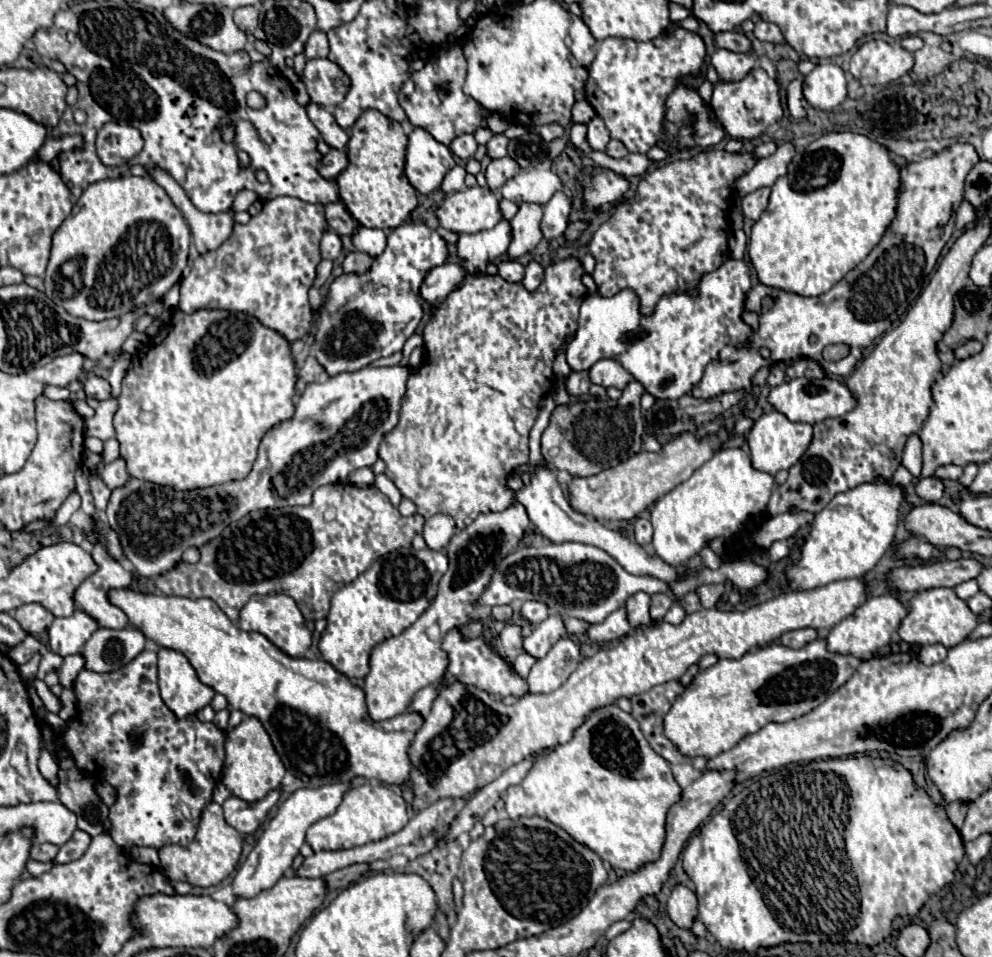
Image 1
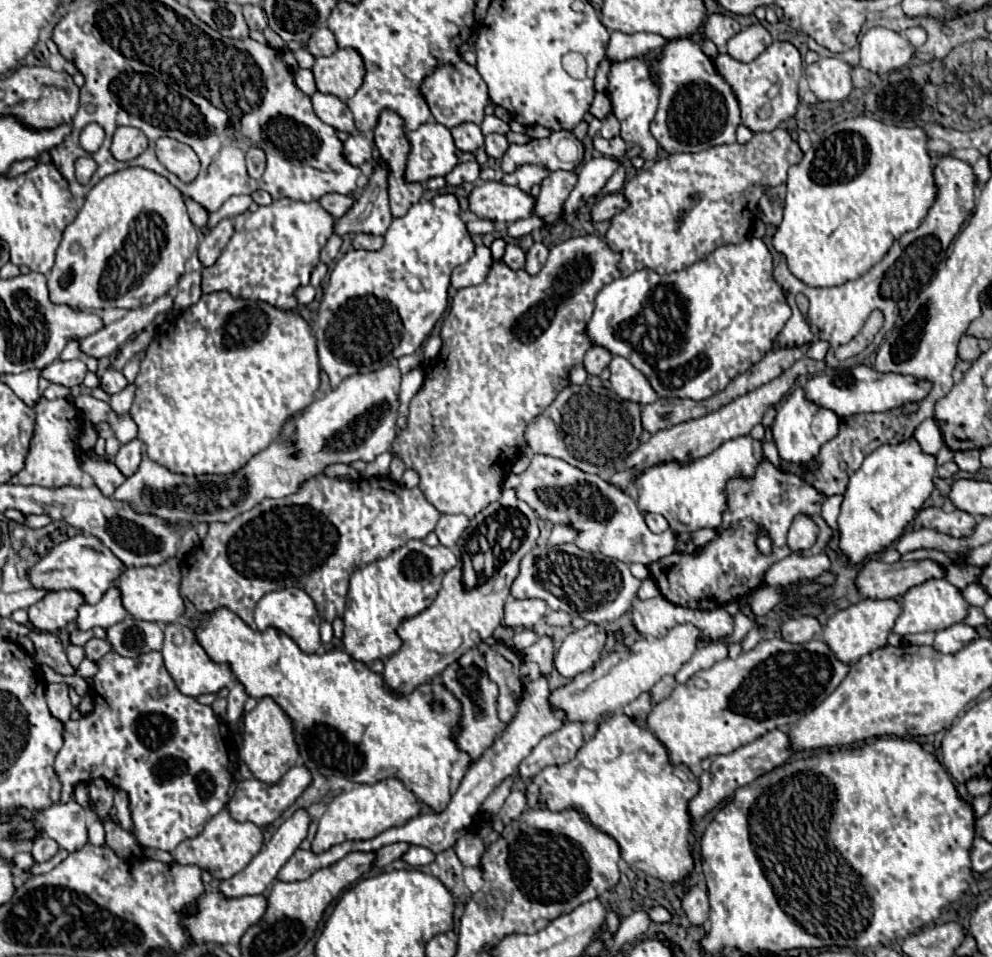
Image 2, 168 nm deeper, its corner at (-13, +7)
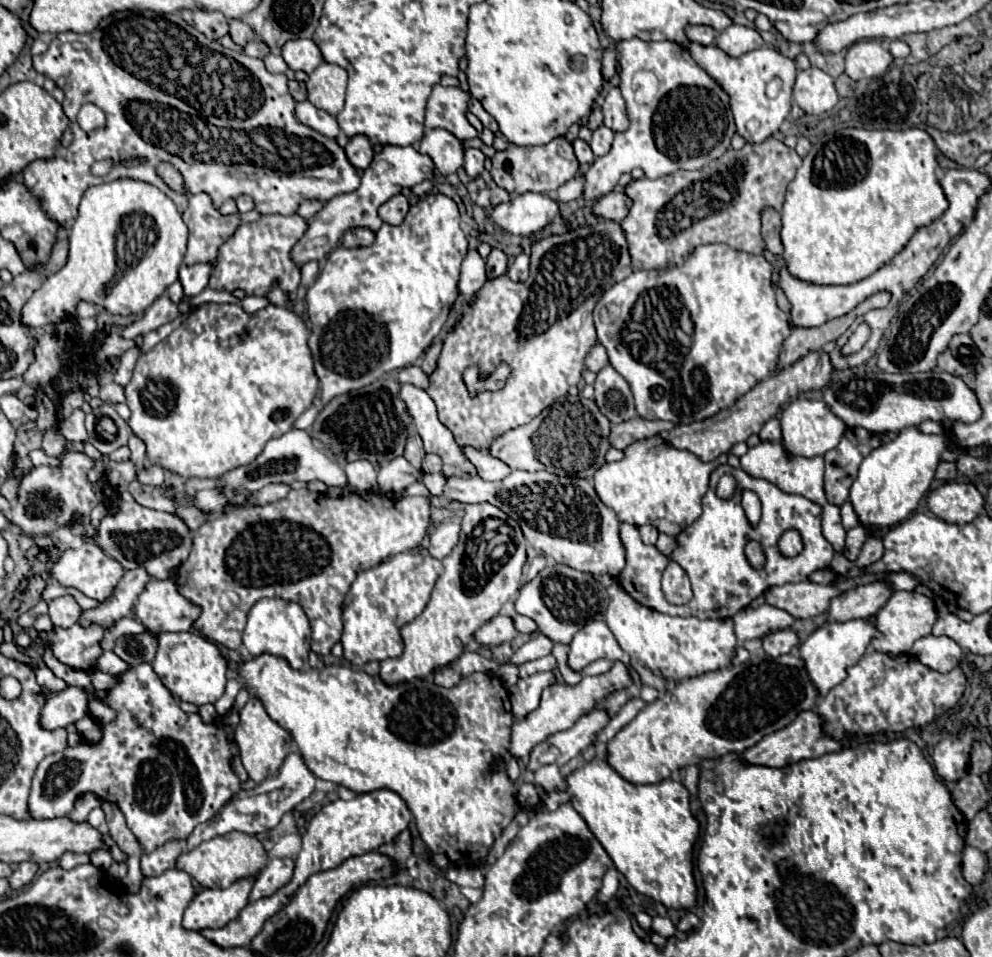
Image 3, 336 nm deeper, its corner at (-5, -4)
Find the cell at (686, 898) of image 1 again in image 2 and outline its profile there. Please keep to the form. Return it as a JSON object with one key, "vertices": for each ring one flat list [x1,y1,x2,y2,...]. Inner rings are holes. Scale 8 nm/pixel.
{"vertices":[[699,885,691,887,683,899,681,899,683,911,687,915,687,919,693,925,703,925,709,917,709,903,707,903,707,891,703,891]]}

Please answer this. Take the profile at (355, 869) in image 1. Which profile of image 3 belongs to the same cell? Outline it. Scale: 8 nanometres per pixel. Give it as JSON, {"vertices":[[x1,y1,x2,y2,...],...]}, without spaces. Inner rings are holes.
{"vertices":[[403,830,393,842,389,842,389,844,383,844,381,848,379,848,379,852,381,854,385,854,385,856,389,856,389,858,393,858,395,862,397,862,397,866,405,866,405,860,411,856,411,832,409,830]]}

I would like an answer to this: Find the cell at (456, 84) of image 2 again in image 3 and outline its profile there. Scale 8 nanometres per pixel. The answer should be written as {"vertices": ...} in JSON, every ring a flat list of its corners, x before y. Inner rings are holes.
{"vertices":[[441,84,433,86,425,108,425,128,443,128,459,140,475,138,477,130,465,116,467,98,469,94,461,88,445,88]]}

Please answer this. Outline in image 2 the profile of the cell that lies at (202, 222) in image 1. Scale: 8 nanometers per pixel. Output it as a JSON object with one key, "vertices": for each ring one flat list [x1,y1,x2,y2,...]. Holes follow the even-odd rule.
{"vertices":[[223,219,217,223,215,229,211,229,207,235,203,235,203,241,199,243,199,261,207,267,213,265,219,257,221,249,227,245,227,241,233,235,233,221]]}

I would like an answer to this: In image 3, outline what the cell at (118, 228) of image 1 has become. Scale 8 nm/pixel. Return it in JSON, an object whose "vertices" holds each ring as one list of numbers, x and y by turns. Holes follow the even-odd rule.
{"vertices":[[121,178,115,182,105,182,91,186,79,206,79,216,69,234,69,258,67,264,53,276,49,276,43,286,33,292,21,310,21,324,29,328,43,328,51,322,61,322,65,318,75,318,75,306,79,300,95,302,107,308,111,314,131,316,141,314,149,308,165,290,177,280,179,266,185,256,187,246,187,226,181,220,179,210,159,188,147,182]]}

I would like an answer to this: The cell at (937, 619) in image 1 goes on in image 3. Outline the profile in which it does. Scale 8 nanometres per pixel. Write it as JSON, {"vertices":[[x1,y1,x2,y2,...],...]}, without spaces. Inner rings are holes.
{"vertices":[[897,590,889,596,889,600,875,614,875,628,879,630,881,636,873,638,871,646,877,652,885,652,885,654,893,654,893,652,907,654,915,640,919,640,931,632,935,620,937,620,937,614,935,614,933,602,927,596,917,594,917,592,899,592]]}

